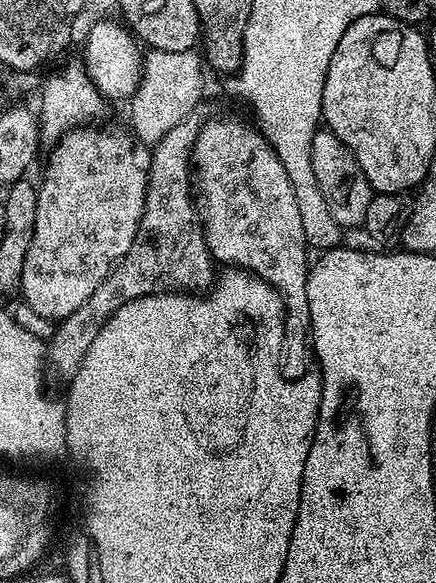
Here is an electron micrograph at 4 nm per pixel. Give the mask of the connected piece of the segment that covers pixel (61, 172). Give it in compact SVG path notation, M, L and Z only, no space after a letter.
M80 124L61 135L50 147L47 171L43 174L43 183L40 181L37 186L37 224L25 256L19 288L22 301L46 318L69 317L101 288L111 269L129 252L143 215L147 171L135 155L136 143L126 129L99 125L103 124Z

